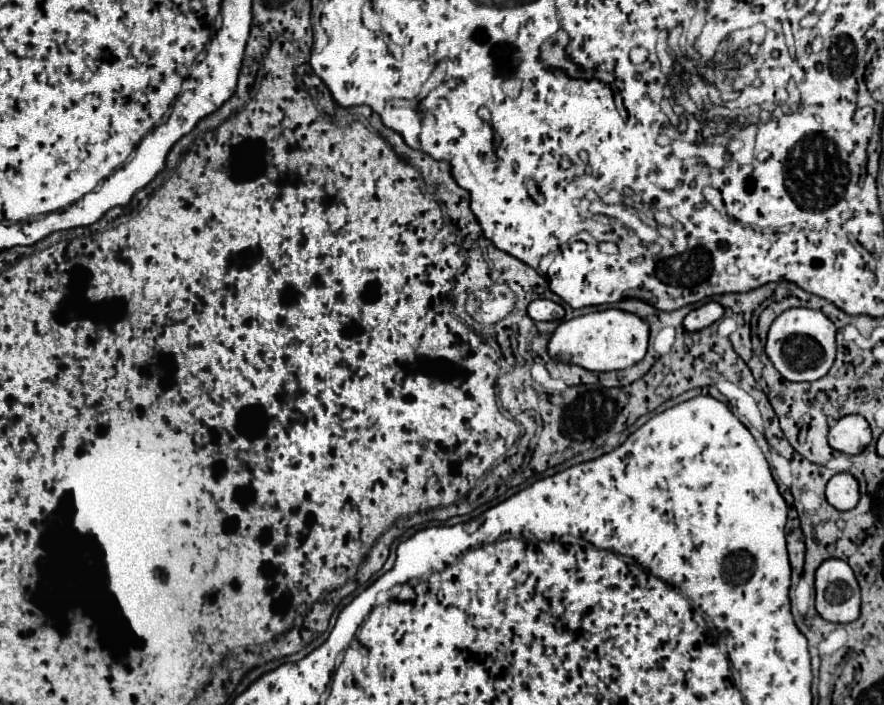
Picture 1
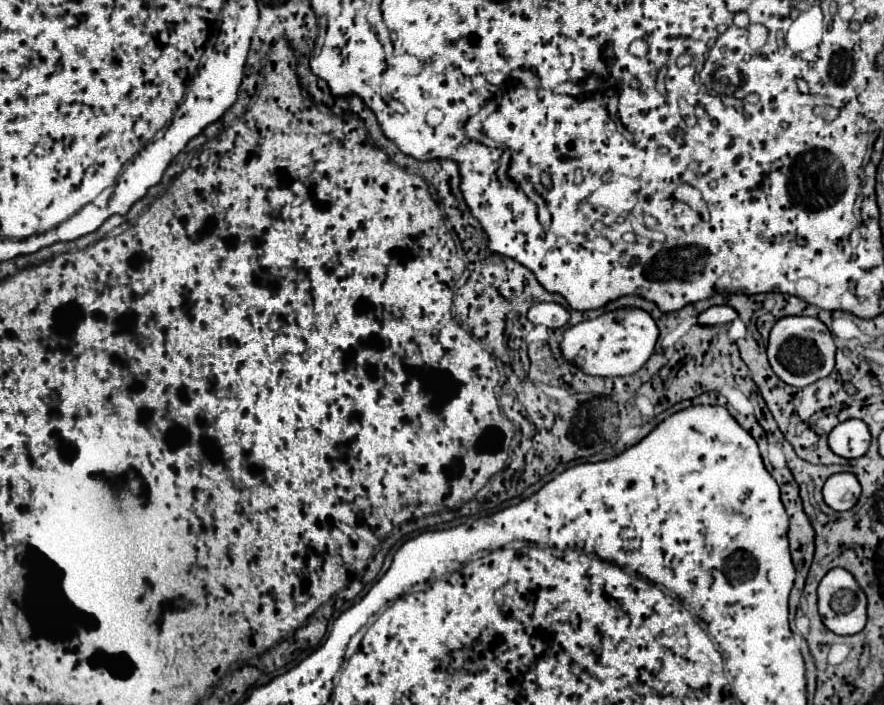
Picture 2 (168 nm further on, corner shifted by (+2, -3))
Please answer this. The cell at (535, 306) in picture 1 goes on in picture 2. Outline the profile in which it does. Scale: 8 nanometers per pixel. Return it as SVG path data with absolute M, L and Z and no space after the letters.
M538 302L528 310L528 320L546 328L562 328L568 324L568 312L556 302Z

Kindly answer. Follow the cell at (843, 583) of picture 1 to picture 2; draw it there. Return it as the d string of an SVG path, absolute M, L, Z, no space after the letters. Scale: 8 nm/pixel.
M832 568L820 580L818 610L824 626L836 634L856 634L866 624L866 596L844 568Z

